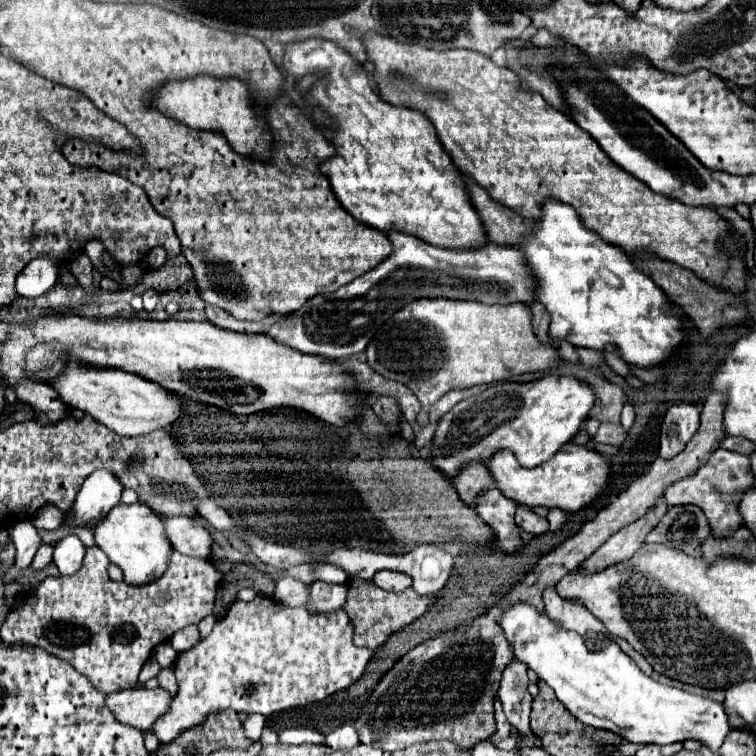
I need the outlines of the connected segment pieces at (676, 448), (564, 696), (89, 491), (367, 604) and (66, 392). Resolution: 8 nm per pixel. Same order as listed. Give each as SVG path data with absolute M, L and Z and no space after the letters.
M681 403L673 405L661 425L661 451L663 459L673 459L673 455L681 453L689 439L697 433L699 427L699 407Z
M515 603L503 611L499 623L513 647L515 659L533 669L585 725L609 729L631 743L669 745L695 739L713 751L721 747L721 741L731 731L721 703L653 681L641 673L617 643L613 643L613 649L591 653L579 633L561 631L545 613L525 603Z
M97 469L85 479L71 511L65 513L65 525L93 529L93 523L97 523L101 515L107 515L107 511L119 503L121 491L123 485L115 475L111 475L107 469Z
M351 577L351 581L347 583L347 589L349 589L349 599L347 599L347 603L343 607L345 607L345 611L349 613L349 617L351 617L353 625L355 625L353 643L357 647L363 645L363 647L369 647L369 649L375 649L389 635L403 629L411 621L419 619L443 595L443 593L419 595L413 587L405 589L401 593L389 593L389 591L379 589L373 581L365 581L365 579L359 579L359 577Z
M75 361L67 363L63 375L51 381L51 387L59 393L59 397L73 409L81 409L89 413L99 423L115 431L117 435L145 435L155 429L165 429L177 423L183 413L185 403L173 397L167 389L157 383L145 381L133 373L121 369L95 369L85 367Z

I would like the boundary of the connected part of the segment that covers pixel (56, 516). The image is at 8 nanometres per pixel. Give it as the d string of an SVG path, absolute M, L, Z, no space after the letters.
M45 505L37 511L37 515L33 517L33 525L37 529L57 529L63 521L63 513L53 507L53 505Z

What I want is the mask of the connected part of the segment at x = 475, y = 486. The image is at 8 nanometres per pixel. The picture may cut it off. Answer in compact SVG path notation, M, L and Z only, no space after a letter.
M471 463L469 467L461 469L451 483L463 503L471 507L477 501L477 495L481 495L481 491L487 491L487 487L495 487L493 475L489 475L489 469L483 463Z

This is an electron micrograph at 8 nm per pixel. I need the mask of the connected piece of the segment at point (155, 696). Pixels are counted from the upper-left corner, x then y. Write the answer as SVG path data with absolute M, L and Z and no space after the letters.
M125 689L125 691L117 691L113 695L107 695L105 699L109 703L109 709L113 711L115 719L137 727L139 731L147 731L155 719L159 719L169 703L171 703L171 695L165 689Z

